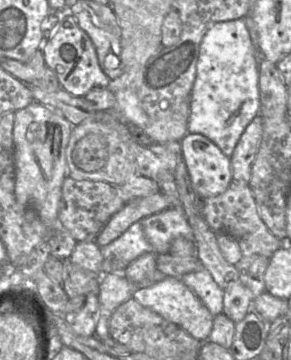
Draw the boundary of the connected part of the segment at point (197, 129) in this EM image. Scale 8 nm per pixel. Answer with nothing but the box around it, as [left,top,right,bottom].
[188,19,260,158]

